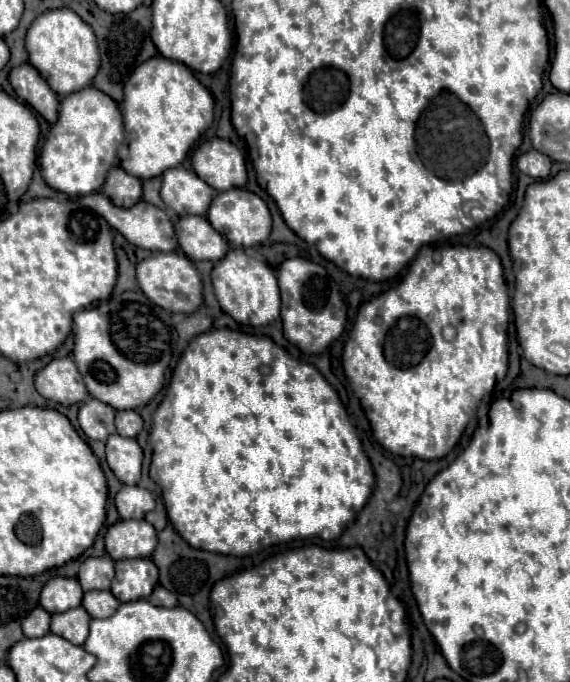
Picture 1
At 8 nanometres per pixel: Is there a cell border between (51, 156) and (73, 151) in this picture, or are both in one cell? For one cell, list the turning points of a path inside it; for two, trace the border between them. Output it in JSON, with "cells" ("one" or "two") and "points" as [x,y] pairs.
{"cells":"one","points":[[65,158]]}

